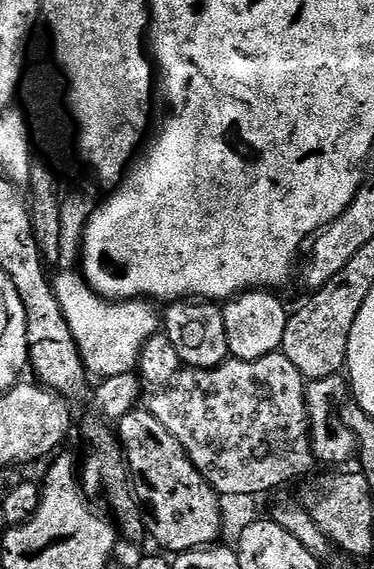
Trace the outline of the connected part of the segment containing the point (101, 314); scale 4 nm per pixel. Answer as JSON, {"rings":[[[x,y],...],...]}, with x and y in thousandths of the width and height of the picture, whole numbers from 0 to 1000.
{"rings":[[[160,471],[142,483],[139,508],[198,589],[227,649],[257,664],[289,666],[356,654],[372,641],[388,601],[433,576],[433,555],[414,533],[372,527],[291,529],[257,517],[206,473]]]}

